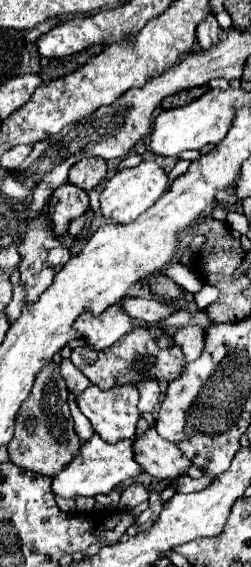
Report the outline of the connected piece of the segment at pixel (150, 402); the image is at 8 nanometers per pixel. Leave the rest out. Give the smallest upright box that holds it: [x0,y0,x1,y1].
[137,380,161,412]

